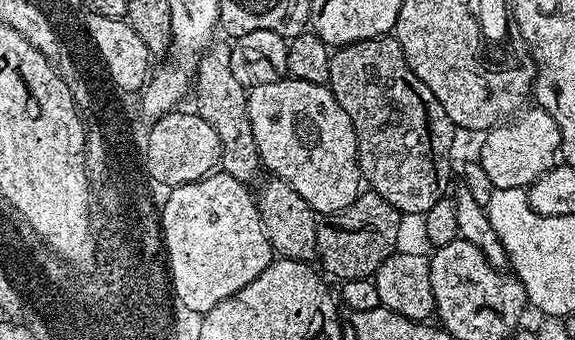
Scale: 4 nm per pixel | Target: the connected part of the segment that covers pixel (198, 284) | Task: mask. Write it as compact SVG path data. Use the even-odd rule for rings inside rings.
M223 172L207 174L202 180L173 186L167 191L164 211L159 211L159 224L163 231L164 249L170 275L170 290L180 306L195 314L205 315L222 300L234 296L250 280L262 276L262 272L274 260L274 251L264 231L256 200L245 183Z

